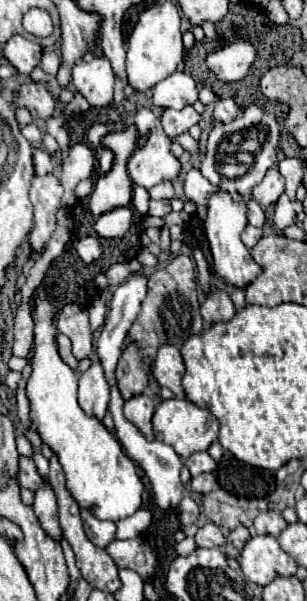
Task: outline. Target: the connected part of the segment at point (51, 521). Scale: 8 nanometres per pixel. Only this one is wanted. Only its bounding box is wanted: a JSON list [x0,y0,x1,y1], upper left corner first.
[33,479,63,541]

